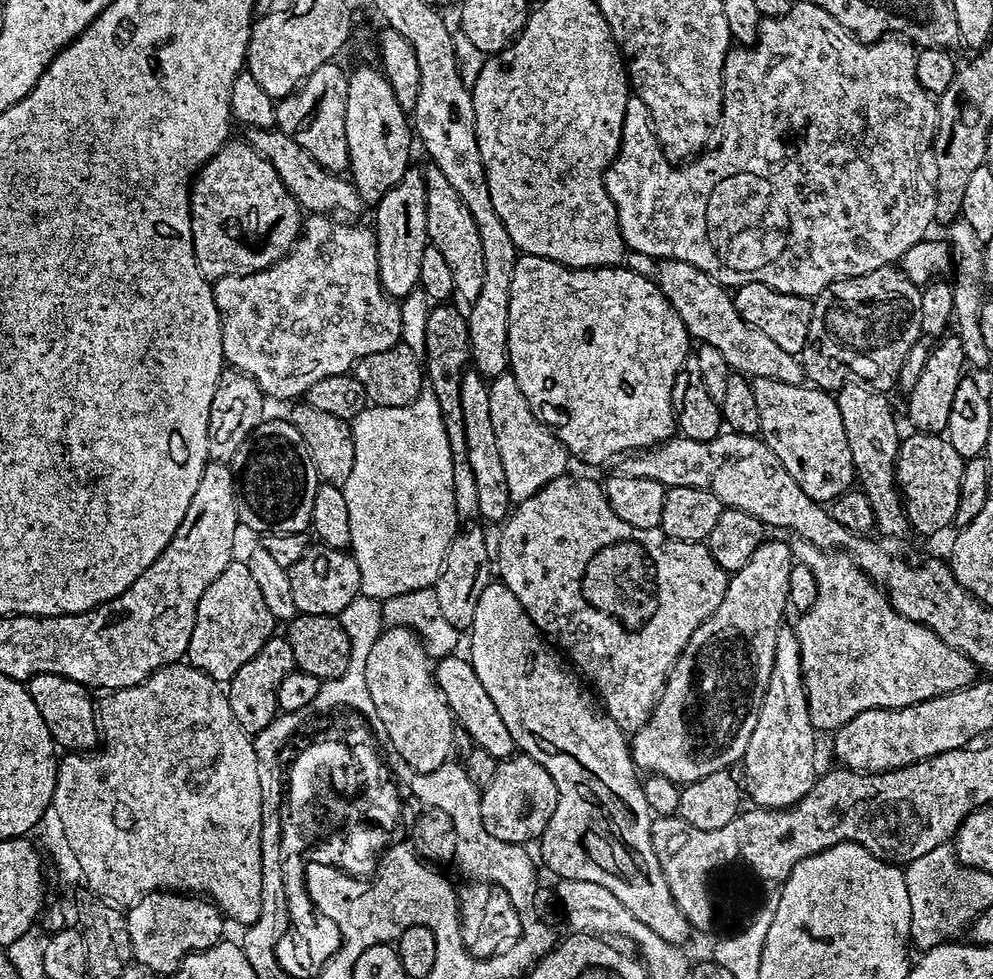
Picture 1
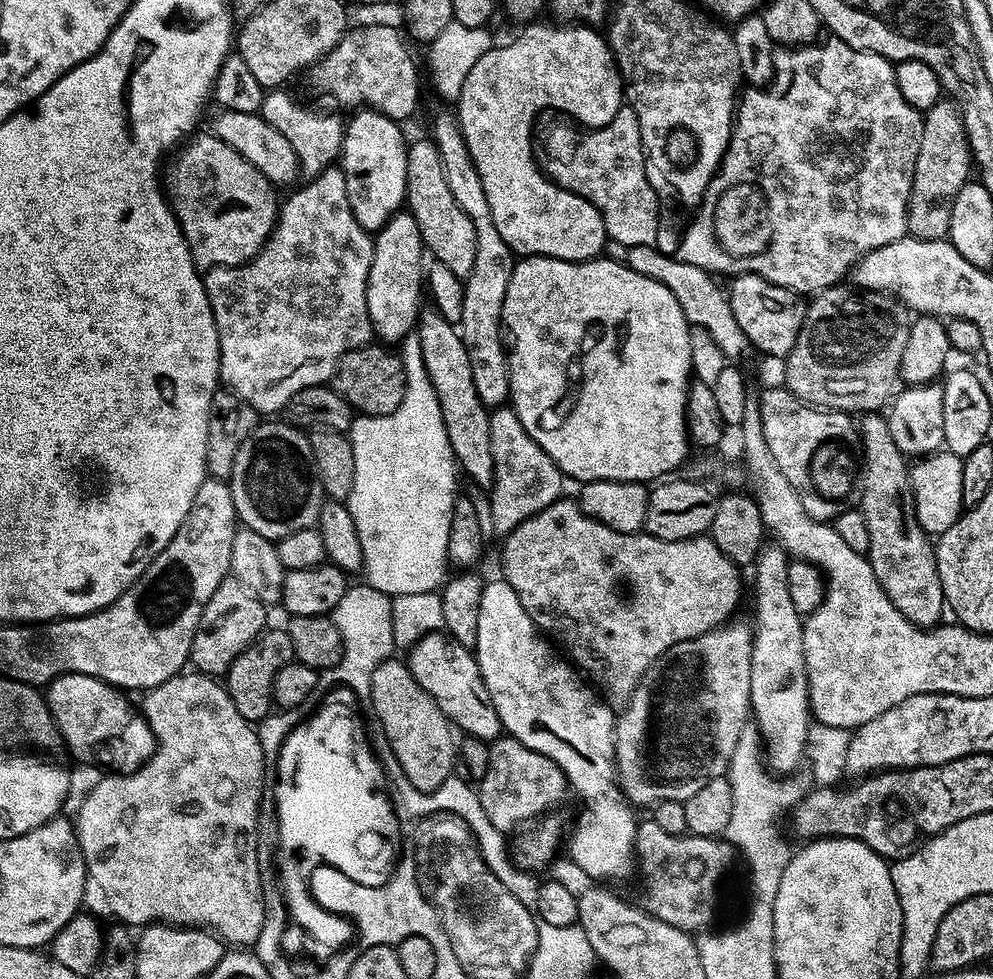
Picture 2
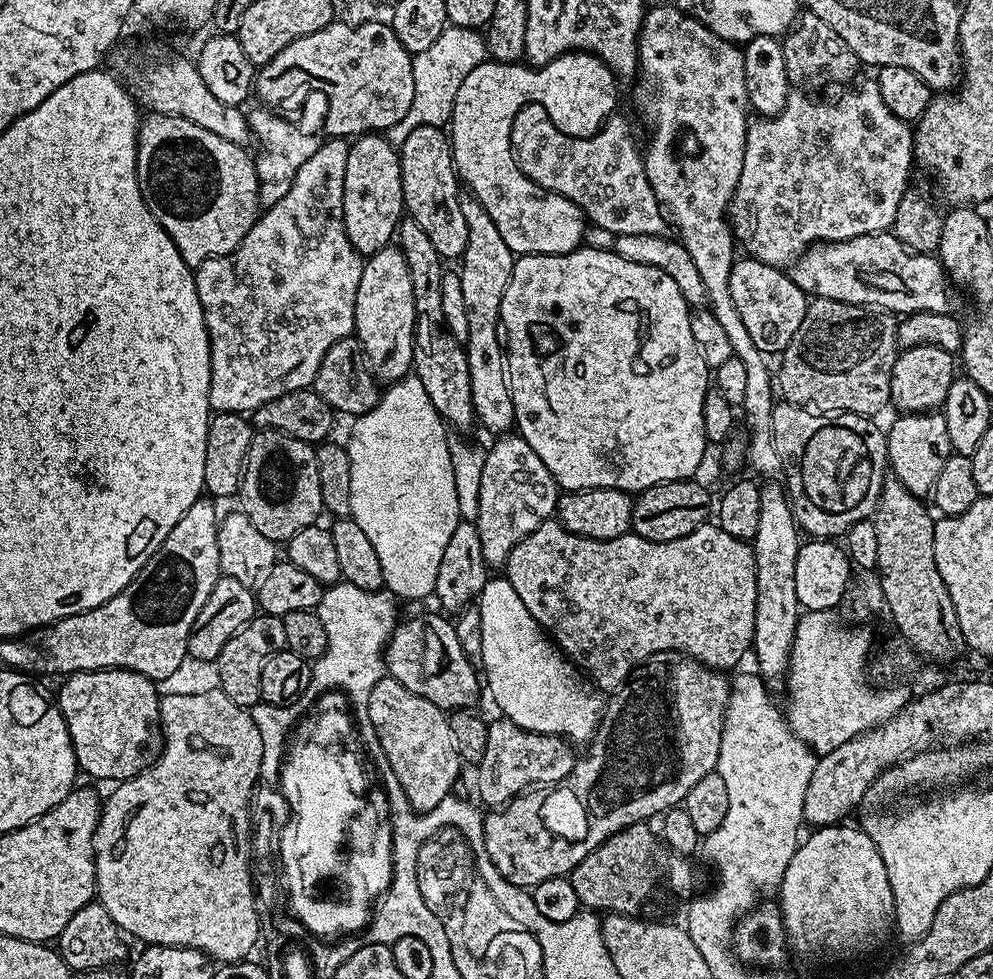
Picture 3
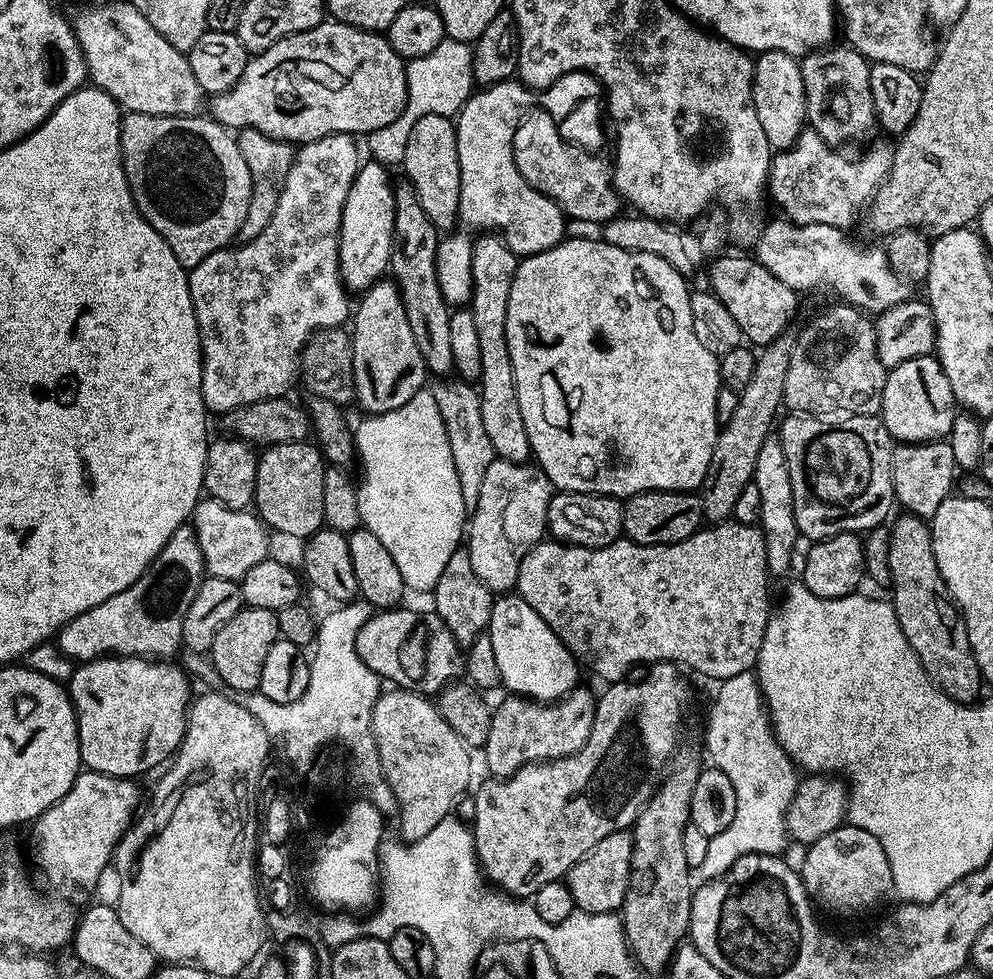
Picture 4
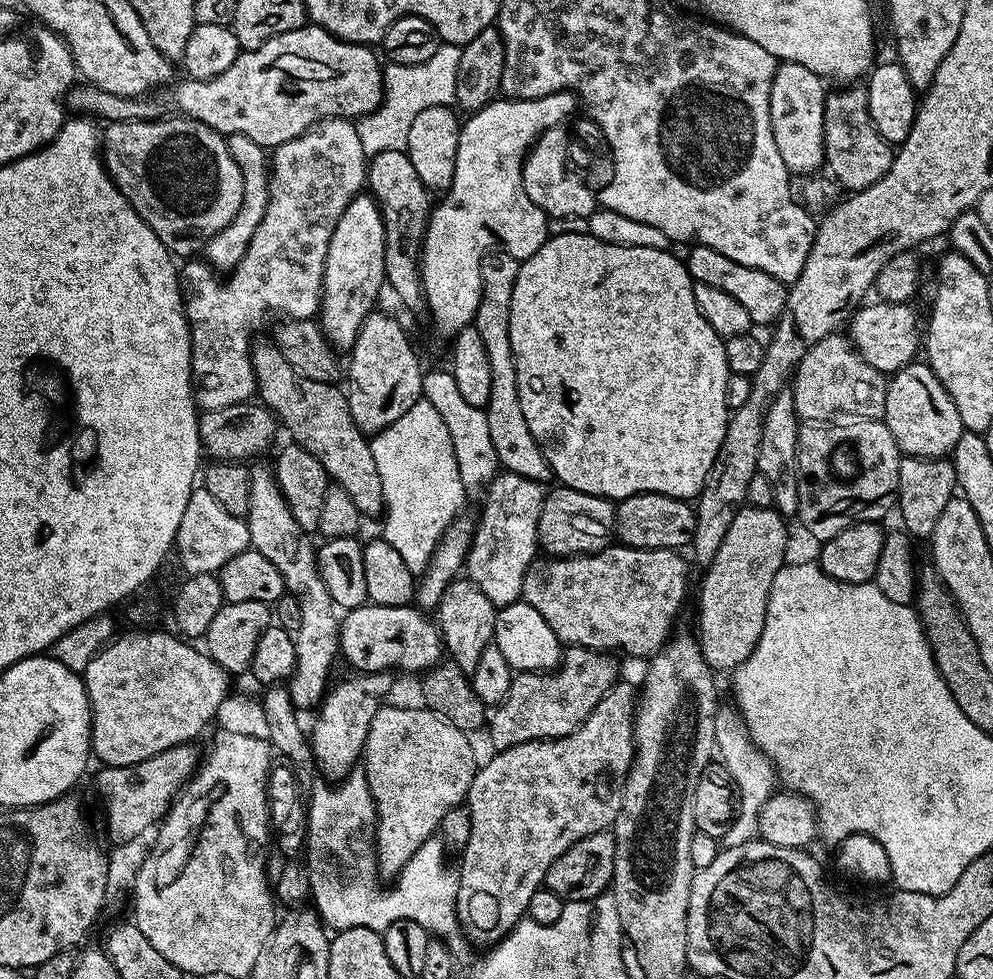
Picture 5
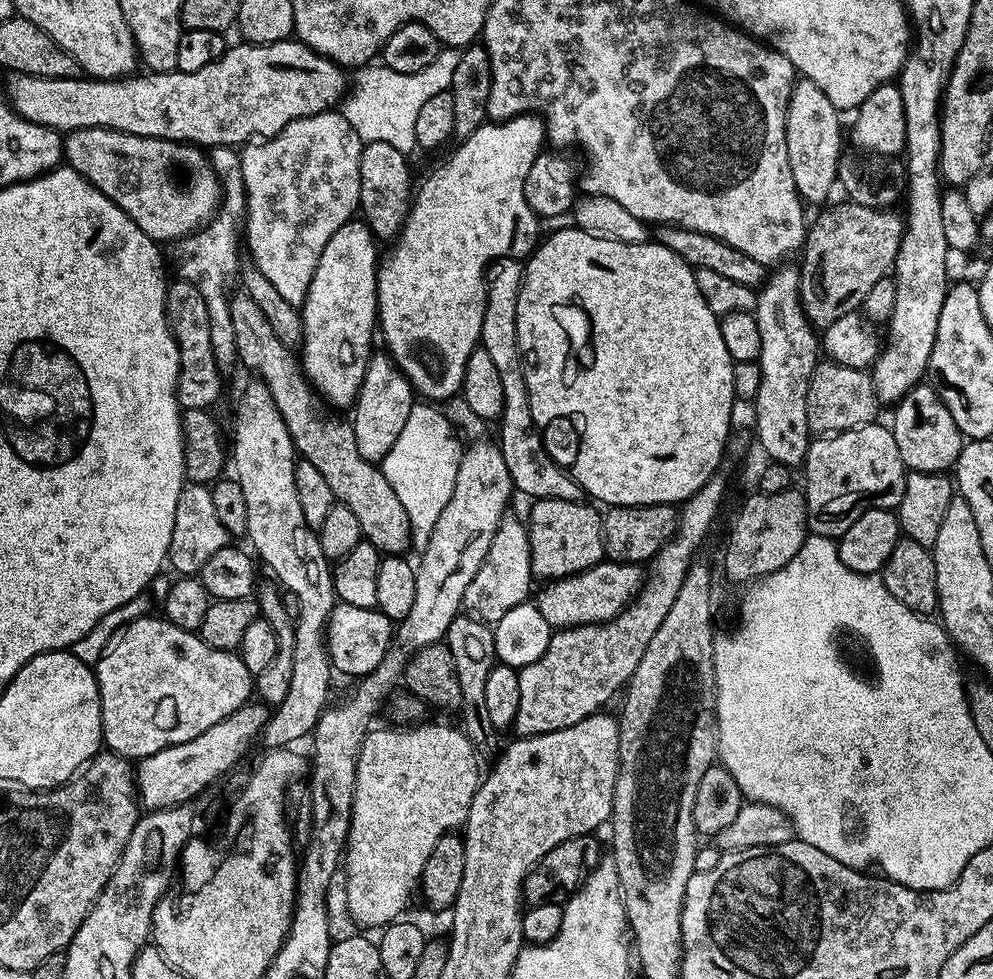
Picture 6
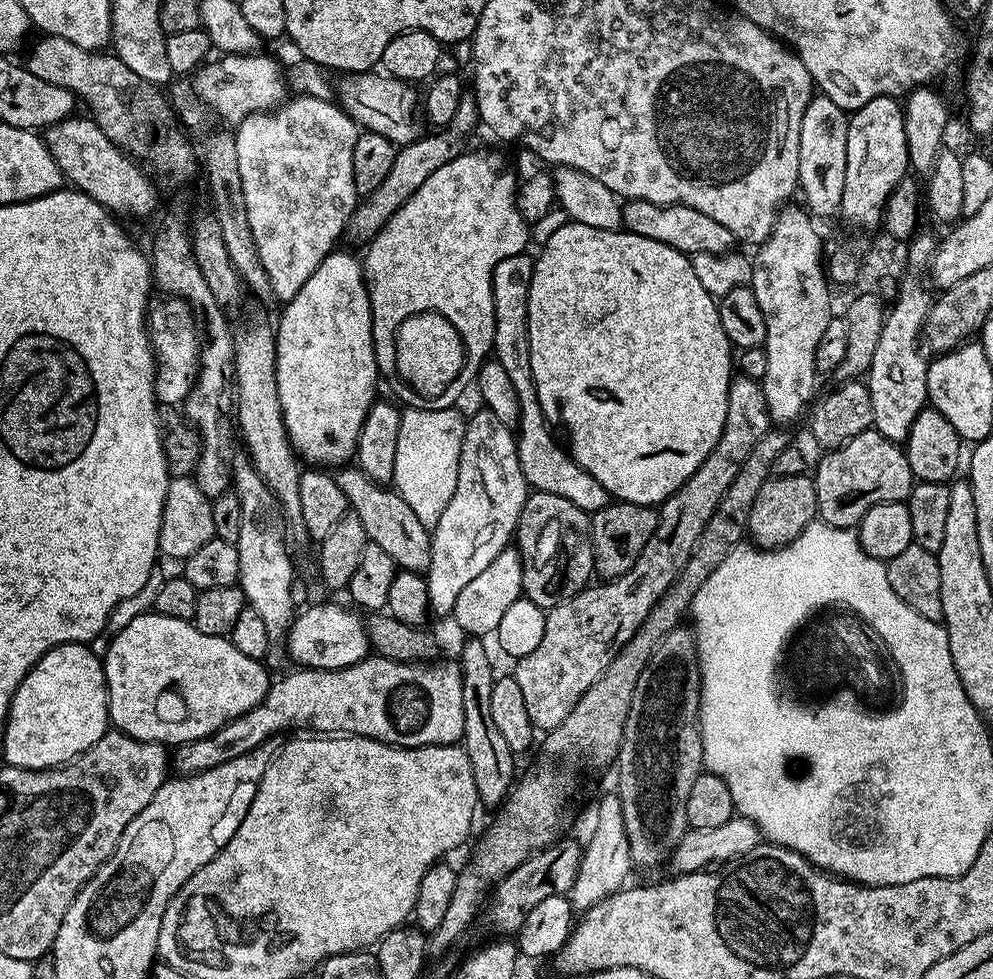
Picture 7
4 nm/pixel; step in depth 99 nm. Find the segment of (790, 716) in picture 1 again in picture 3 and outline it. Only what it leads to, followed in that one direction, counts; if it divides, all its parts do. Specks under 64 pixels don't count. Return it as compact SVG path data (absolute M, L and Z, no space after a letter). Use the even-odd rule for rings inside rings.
M768 482L768 485L765 483L760 489L760 493L762 494L762 510L760 512L758 534L756 535L756 539L751 541L752 549L754 550L754 554L756 555L756 577L758 578L758 606L756 607L756 613L754 614L754 638L752 639L751 651L754 653L754 656L756 652L757 666L755 665L755 667L758 669L759 676L761 676L761 678L763 678L765 682L773 682L772 680L783 681L785 677L787 677L790 671L790 661L792 658L792 644L794 642L794 634L796 633L796 627L798 626L798 622L800 621L802 615L802 609L800 603L798 602L798 594L794 590L794 566L798 562L798 550L800 549L802 543L802 532L797 525L796 515L794 515L792 512L792 502L786 491L785 485L783 483L772 483L776 482Z

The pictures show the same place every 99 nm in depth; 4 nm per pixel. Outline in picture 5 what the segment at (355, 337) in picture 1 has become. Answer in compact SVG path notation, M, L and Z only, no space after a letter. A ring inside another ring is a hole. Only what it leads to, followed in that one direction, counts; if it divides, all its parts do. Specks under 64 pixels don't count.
M337 118L335 120L324 120L321 124L316 124L310 130L306 130L298 138L290 138L282 146L278 146L270 156L270 202L266 206L266 218L262 218L262 226L258 226L258 231L254 238L250 238L250 246L238 262L238 266L227 278L222 278L211 264L200 258L192 258L188 264L179 269L180 273L180 293L184 299L184 313L188 319L188 329L190 330L190 342L192 343L192 391L196 397L197 405L203 411L218 410L222 406L234 406L251 401L257 395L256 375L252 369L252 345L256 331L268 320L268 312L281 312L281 317L288 320L312 320L320 311L320 300L324 296L324 271L326 270L326 250L330 250L330 234L334 234L334 226L338 226L338 218L342 218L342 210L350 206L350 202L355 196L361 195L366 184L366 157L363 152L362 142L359 141L356 124L348 118Z

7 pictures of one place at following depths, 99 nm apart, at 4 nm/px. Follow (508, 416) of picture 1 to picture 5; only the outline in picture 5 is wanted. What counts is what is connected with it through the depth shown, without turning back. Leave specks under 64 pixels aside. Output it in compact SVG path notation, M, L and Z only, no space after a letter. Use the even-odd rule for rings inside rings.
M501 471L483 493L484 509L480 512L480 521L474 524L466 576L497 609L515 604L522 597L522 578L526 578L526 570L538 556L538 518L545 495L543 483L505 471Z

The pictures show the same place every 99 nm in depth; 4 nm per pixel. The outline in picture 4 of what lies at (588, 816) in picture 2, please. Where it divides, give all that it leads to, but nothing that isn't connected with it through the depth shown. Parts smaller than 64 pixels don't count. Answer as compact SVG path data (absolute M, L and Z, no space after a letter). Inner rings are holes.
M504 594L493 603L486 635L490 642L494 642L500 683L505 689L509 688L509 693L537 702L551 702L577 687L579 680L576 679L581 669L576 657L560 641L558 634L554 634L554 630L550 630L550 626L546 626L530 606L526 606L521 596Z

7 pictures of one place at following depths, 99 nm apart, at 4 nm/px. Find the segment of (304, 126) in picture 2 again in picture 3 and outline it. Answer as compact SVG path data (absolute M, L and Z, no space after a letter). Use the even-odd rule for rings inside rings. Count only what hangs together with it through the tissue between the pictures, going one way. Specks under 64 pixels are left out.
M249 107L246 115L252 139L257 145L260 143L260 153L255 153L254 159L260 183L260 206L266 209L274 206L274 202L286 198L290 186L294 186L294 174L298 174L298 169L312 157L314 150L318 150L321 141L303 132L298 125L291 124L287 115L273 112L271 108L255 107Z

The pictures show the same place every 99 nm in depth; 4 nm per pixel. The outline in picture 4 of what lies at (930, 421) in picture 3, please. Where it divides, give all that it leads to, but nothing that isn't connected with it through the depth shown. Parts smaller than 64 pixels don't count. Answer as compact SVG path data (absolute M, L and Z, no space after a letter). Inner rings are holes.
M947 439L931 440L925 444L897 443L892 449L892 477L896 504L904 507L901 509L907 515L921 516L923 520L931 521L938 506L953 495L958 480L954 450L950 450Z

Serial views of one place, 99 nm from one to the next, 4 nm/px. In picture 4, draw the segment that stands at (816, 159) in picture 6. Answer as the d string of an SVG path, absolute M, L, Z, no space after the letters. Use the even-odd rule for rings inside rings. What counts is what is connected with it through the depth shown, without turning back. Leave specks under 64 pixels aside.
M761 52L754 63L756 73L752 79L752 97L754 110L758 110L758 122L762 122L762 130L773 149L787 150L805 131L808 119L806 86L802 82L800 60L785 52Z

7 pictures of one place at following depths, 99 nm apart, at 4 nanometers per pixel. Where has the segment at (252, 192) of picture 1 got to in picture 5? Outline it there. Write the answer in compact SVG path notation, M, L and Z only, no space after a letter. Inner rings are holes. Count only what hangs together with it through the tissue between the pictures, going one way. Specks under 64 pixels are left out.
M179 114L164 119L111 121L102 132L104 169L173 257L192 258L203 253L210 240L224 226L230 226L230 220L238 214L238 206L244 201L242 170L238 170L238 162L230 158L227 139L210 126Z

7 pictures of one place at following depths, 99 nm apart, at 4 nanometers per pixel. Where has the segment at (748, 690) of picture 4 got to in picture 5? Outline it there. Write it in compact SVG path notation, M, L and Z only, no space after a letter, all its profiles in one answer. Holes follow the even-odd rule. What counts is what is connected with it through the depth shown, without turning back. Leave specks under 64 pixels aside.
M717 707L714 718L714 738L716 739L715 751L718 753L719 763L726 770L730 770L730 778L734 778L736 788L740 791L740 810L736 813L736 821L726 830L722 837L727 847L742 846L748 840L757 839L758 821L762 806L771 798L778 788L778 777L772 760L766 758L762 751L750 738L750 734L744 725L744 719L740 717L735 707Z

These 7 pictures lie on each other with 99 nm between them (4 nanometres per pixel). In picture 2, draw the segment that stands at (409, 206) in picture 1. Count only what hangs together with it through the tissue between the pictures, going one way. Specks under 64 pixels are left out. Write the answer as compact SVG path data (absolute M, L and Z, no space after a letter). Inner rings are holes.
M401 210L375 233L372 245L374 258L370 262L370 274L366 282L366 310L370 314L373 333L385 345L396 346L415 329L422 311L420 292L422 296L422 289L426 284L424 240L420 236L418 222L414 222L412 213Z

